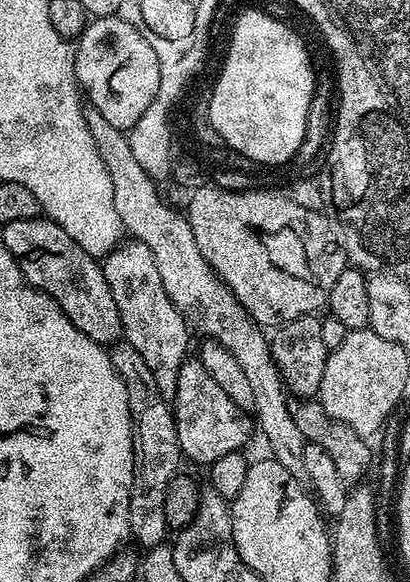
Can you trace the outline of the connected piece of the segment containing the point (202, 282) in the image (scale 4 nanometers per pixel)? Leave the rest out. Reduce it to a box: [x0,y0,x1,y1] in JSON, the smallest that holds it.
[86,108,307,483]

